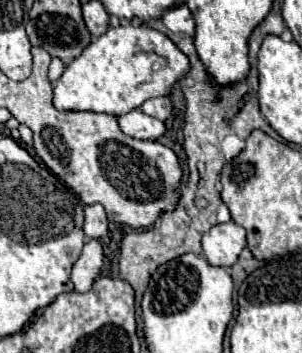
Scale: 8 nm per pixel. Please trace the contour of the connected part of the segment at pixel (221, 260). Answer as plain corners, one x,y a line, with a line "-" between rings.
233,221
219,223
203,235
205,257
211,265
217,265
217,267
235,265
245,245
247,245
245,229
241,225
235,225

